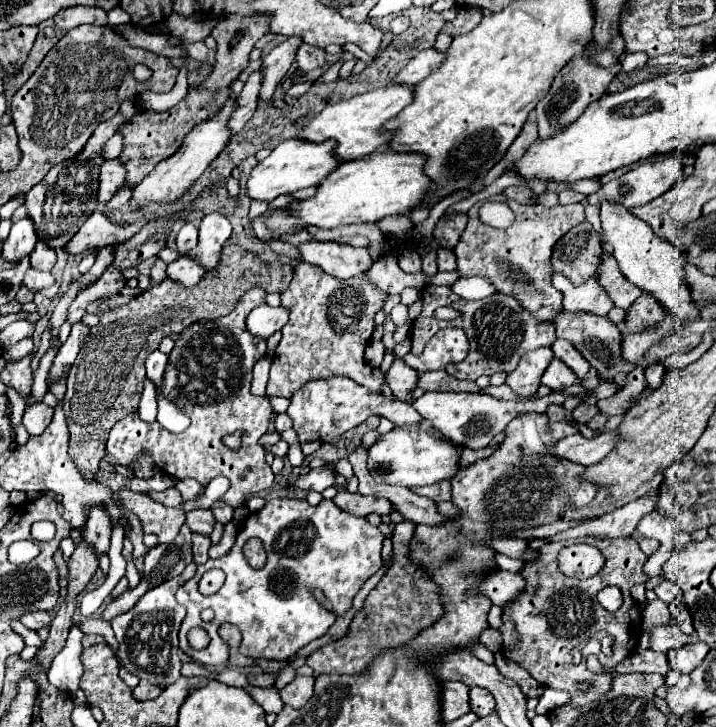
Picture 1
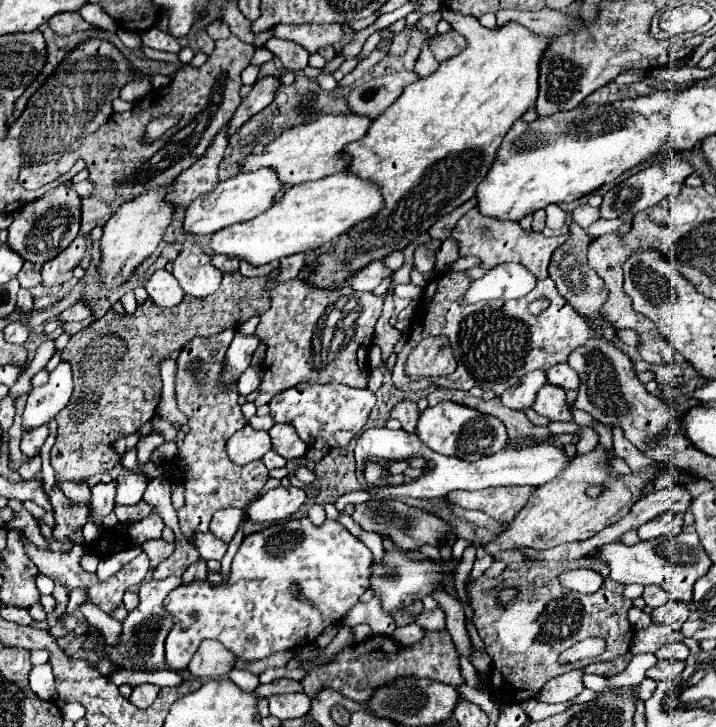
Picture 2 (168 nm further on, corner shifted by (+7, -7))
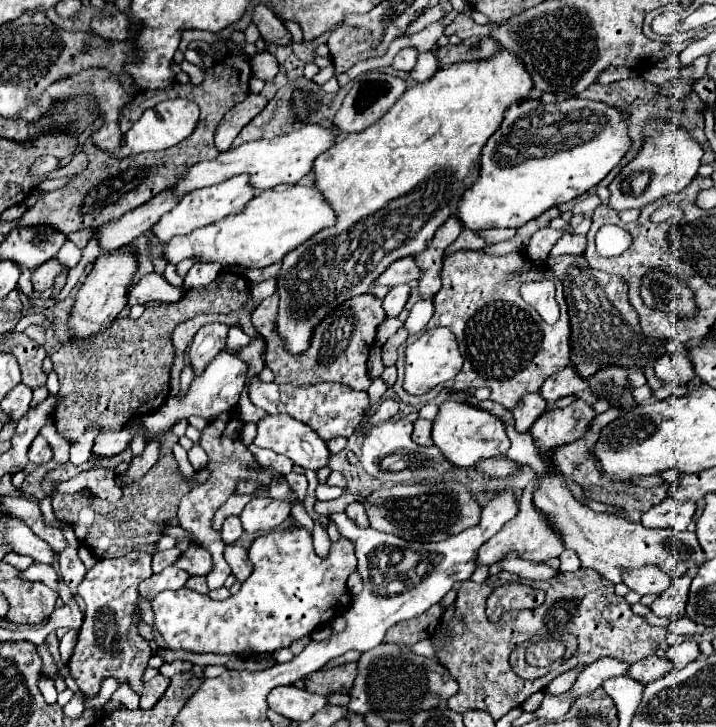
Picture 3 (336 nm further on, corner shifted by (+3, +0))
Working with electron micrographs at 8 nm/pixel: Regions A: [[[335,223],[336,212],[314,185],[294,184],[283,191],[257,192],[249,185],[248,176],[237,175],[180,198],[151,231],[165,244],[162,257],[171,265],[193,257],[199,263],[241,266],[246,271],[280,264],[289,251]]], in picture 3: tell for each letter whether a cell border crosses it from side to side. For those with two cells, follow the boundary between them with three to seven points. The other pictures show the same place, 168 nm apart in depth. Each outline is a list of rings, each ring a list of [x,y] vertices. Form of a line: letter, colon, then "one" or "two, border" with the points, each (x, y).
A: two, border (257, 192), (239, 212), (197, 227), (185, 235), (175, 235), (164, 243)

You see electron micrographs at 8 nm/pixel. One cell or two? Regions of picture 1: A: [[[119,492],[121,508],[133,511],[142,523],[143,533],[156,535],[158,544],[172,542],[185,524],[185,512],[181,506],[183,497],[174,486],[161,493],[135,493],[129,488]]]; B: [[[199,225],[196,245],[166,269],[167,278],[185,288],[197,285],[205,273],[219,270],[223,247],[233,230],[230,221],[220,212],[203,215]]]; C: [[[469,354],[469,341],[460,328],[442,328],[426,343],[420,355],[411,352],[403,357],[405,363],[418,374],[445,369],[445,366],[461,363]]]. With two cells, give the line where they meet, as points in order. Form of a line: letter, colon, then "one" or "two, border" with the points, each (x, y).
A: two, border (146, 494), (166, 506), (180, 506)
B: two, border (184, 255), (192, 259), (205, 272)
C: one

